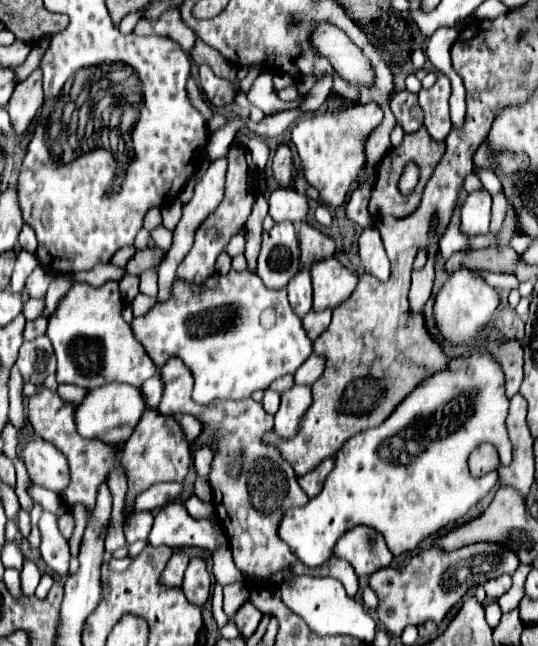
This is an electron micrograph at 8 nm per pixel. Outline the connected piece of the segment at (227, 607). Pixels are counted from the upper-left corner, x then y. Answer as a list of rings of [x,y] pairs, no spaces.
[[[231,583],[223,587],[223,611],[225,613],[235,613],[247,599],[249,599],[249,589],[243,583]]]

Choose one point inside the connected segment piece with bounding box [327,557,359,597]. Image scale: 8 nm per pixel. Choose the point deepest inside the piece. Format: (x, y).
(337, 568)

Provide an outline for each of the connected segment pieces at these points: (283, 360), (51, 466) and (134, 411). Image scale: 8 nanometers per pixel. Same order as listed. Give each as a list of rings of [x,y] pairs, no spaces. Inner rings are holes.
[[[231,269],[227,275],[211,275],[203,283],[203,289],[199,289],[199,285],[175,281],[171,297],[165,303],[155,303],[143,317],[133,317],[131,331],[157,367],[169,357],[179,357],[185,363],[195,379],[193,401],[203,405],[215,399],[239,401],[249,397],[255,389],[267,389],[271,381],[295,373],[313,353],[311,341],[301,327],[301,319],[293,315],[293,309],[289,307],[287,291],[265,287],[251,271],[237,273]]]
[[[35,435],[21,445],[21,457],[25,459],[27,473],[35,485],[55,491],[57,495],[67,489],[71,481],[69,463],[51,443]]]
[[[115,381],[105,387],[93,389],[85,395],[85,399],[75,409],[75,427],[77,433],[85,439],[101,439],[111,447],[121,447],[131,437],[143,411],[145,411],[145,403],[141,391],[129,387],[127,383]]]

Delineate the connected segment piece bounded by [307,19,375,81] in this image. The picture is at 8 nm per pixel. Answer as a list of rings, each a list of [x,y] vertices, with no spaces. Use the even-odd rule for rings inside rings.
[[[327,19],[315,23],[307,41],[315,55],[327,59],[341,79],[375,81],[375,69],[371,61],[341,29],[337,29]]]

